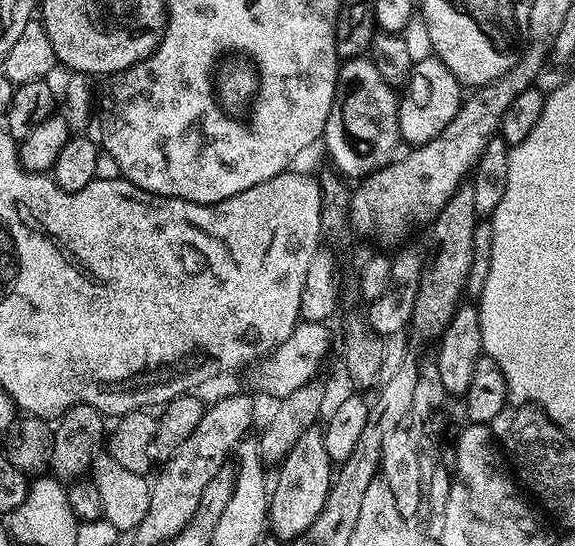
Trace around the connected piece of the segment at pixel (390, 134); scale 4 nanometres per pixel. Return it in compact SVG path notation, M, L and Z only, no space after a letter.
M369 57L347 58L339 65L334 103L324 135L333 169L339 175L361 180L395 161L400 147L398 99L395 87L380 77Z

